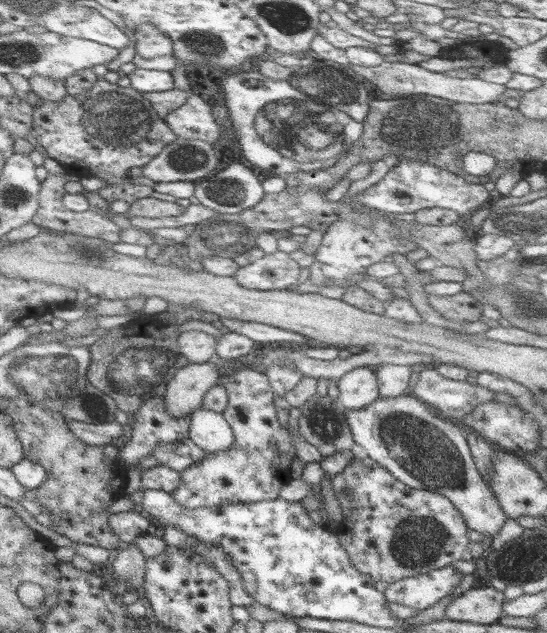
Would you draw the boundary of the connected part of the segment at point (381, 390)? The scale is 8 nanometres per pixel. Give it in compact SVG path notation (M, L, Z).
M375 364L372 367L379 397L401 396L409 392L409 375L414 368L403 365Z

